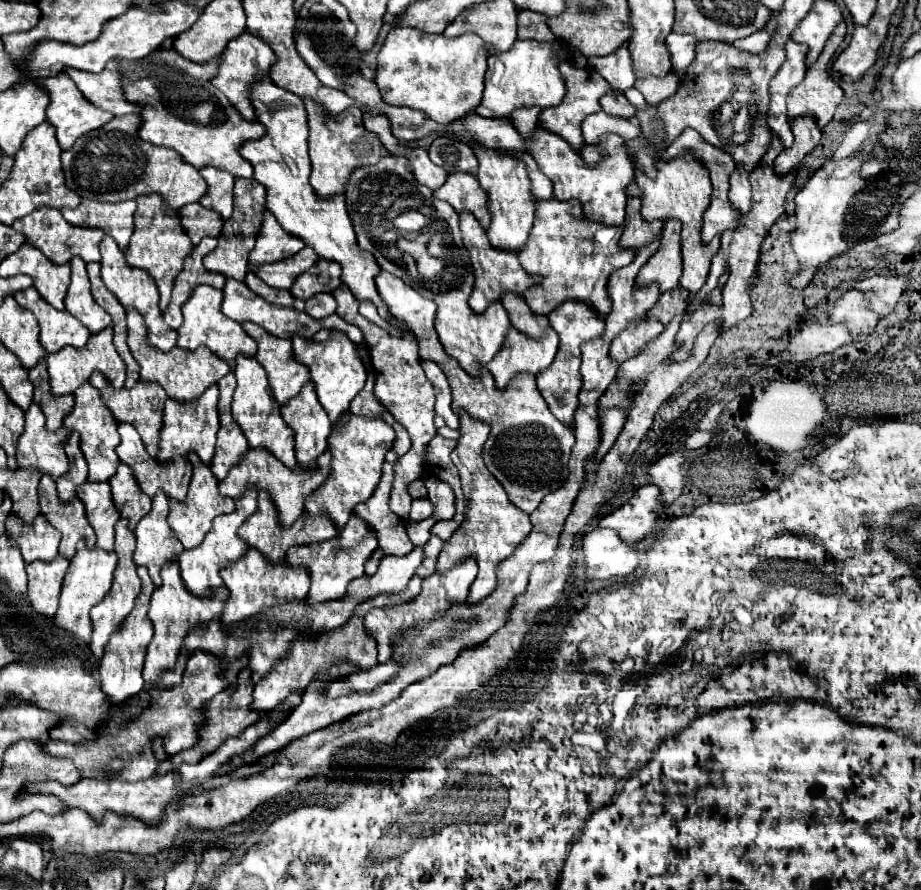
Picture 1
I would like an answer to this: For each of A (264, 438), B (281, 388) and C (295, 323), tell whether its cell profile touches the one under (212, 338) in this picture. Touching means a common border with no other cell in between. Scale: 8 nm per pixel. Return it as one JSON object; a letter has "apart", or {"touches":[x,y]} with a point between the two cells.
{"A":{"touches":[242,355]},"B":{"touches":[251,338]},"C":{"touches":[227,315]}}

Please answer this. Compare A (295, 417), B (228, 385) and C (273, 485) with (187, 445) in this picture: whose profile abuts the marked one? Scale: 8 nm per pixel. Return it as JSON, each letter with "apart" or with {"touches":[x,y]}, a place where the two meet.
{"A":"apart","B":{"touches":[219,423]},"C":"apart"}

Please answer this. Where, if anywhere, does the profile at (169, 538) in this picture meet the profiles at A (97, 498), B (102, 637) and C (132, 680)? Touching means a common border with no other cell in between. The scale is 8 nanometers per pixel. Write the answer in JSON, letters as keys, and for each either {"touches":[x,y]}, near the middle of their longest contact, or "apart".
{"A":"apart","B":{"touches":[135,548]},"C":{"touches":[148,573]}}

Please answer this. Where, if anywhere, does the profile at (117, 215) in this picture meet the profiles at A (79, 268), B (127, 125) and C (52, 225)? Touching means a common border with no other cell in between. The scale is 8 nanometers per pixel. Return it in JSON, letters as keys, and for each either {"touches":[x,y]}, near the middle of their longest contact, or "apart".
{"A":"apart","B":{"touches":[107,201]},"C":{"touches":[80,226]}}

